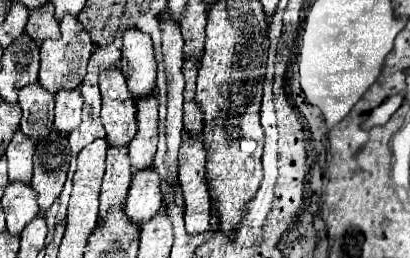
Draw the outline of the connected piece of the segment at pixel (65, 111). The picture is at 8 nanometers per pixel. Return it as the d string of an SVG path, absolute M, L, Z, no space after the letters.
M77 88L59 90L55 96L57 96L57 104L55 104L55 122L53 124L59 132L71 132L81 122L83 96Z

